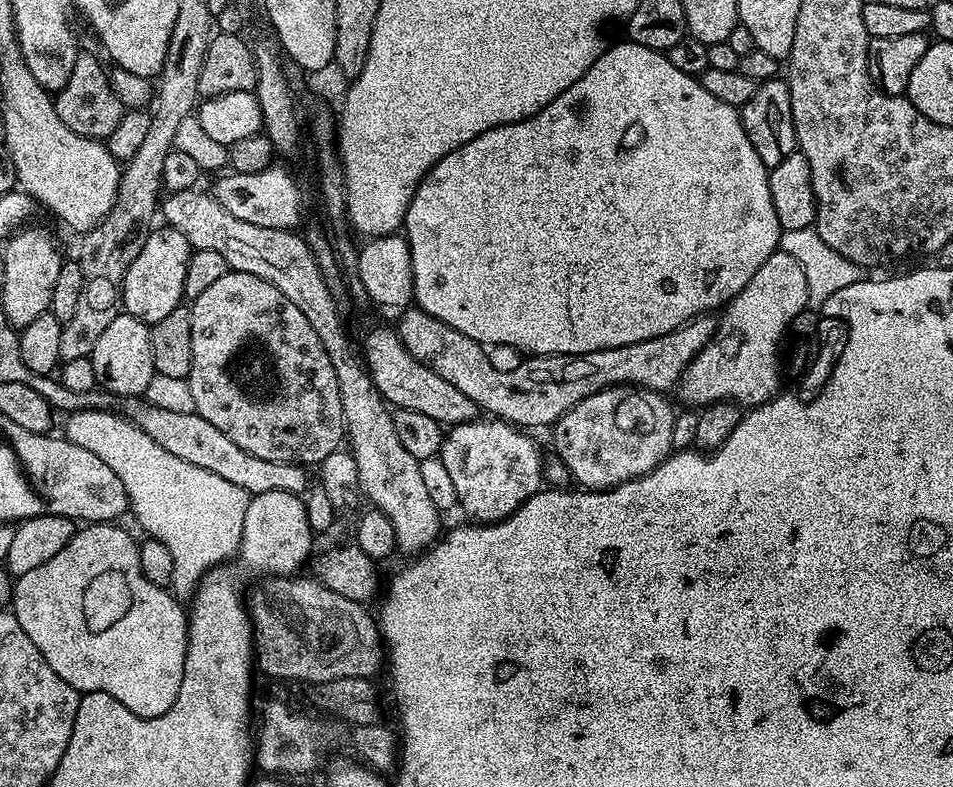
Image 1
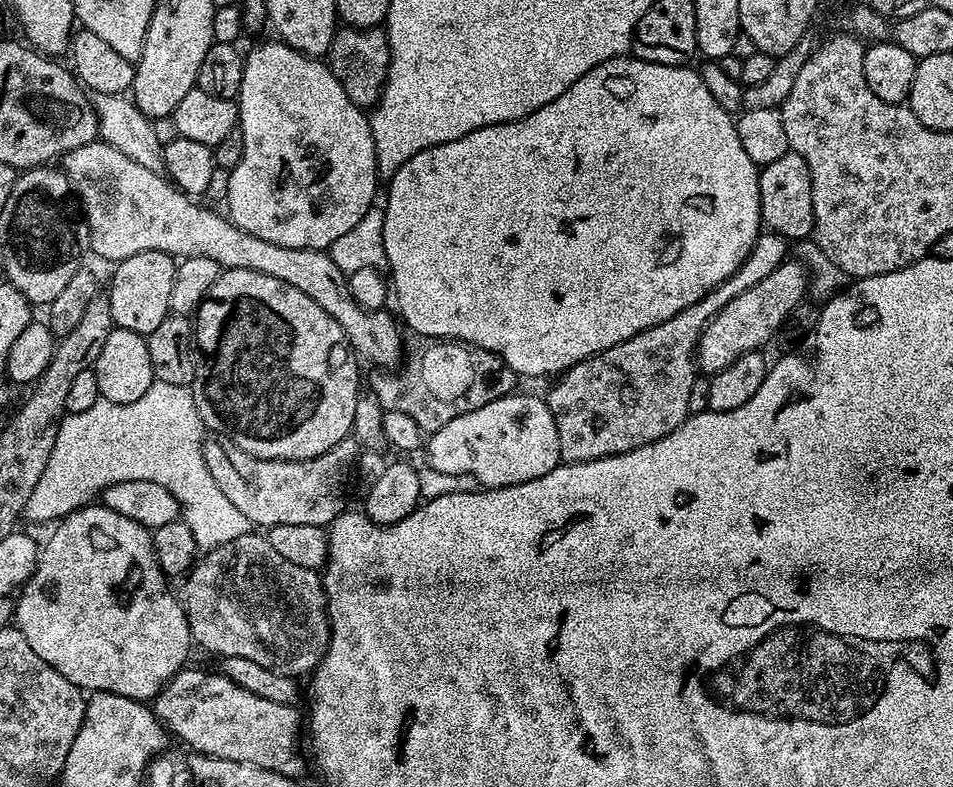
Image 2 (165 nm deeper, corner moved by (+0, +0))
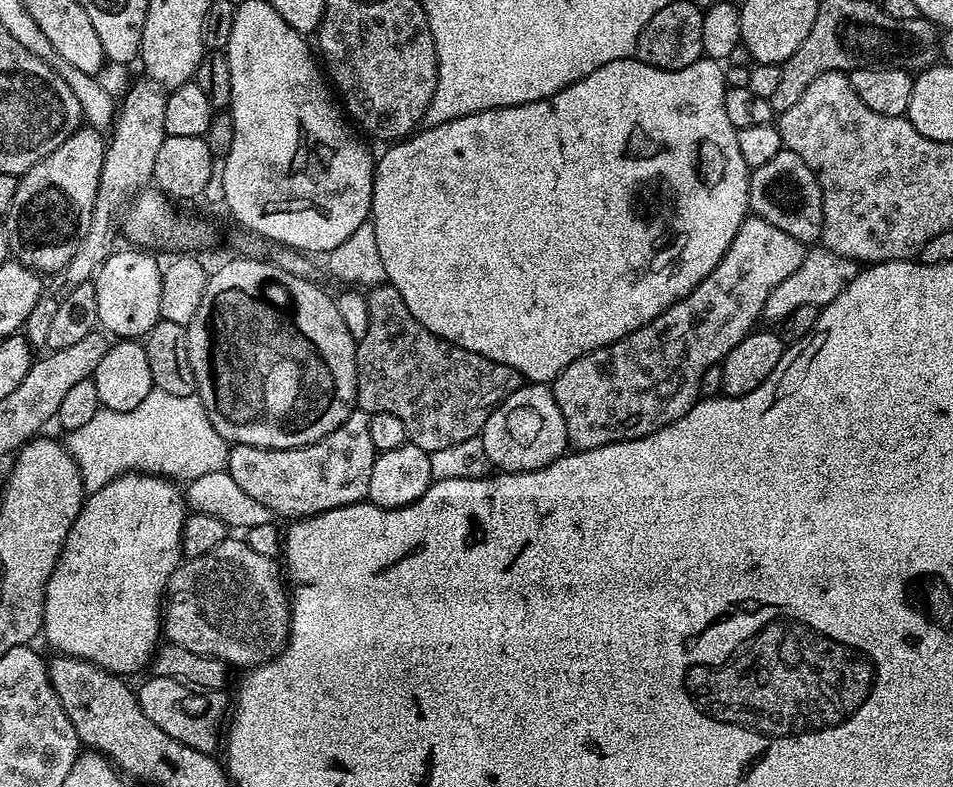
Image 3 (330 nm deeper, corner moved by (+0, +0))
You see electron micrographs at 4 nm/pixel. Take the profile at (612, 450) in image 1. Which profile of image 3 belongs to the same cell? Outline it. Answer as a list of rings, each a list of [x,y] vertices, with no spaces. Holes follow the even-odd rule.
[[[745,216],[742,226],[738,226],[738,234],[734,234],[734,242],[730,242],[718,266],[714,266],[710,275],[689,296],[658,314],[658,318],[646,326],[626,334],[626,338],[570,362],[570,366],[551,381],[552,397],[562,410],[569,445],[585,452],[623,440],[637,440],[682,418],[682,414],[698,402],[702,374],[706,374],[711,364],[720,364],[724,356],[757,327],[756,319],[759,321],[764,315],[766,298],[770,298],[778,282],[790,278],[790,274],[802,266],[805,251],[806,246],[801,240],[790,238],[790,234],[778,230],[778,226],[770,226],[770,222],[761,216]]]

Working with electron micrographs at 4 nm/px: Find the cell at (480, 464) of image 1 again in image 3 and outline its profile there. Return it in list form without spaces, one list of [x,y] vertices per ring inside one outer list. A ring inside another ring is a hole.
[[[525,383],[510,394],[490,414],[482,439],[489,465],[504,474],[533,472],[565,455],[569,447],[566,422],[548,384]]]

